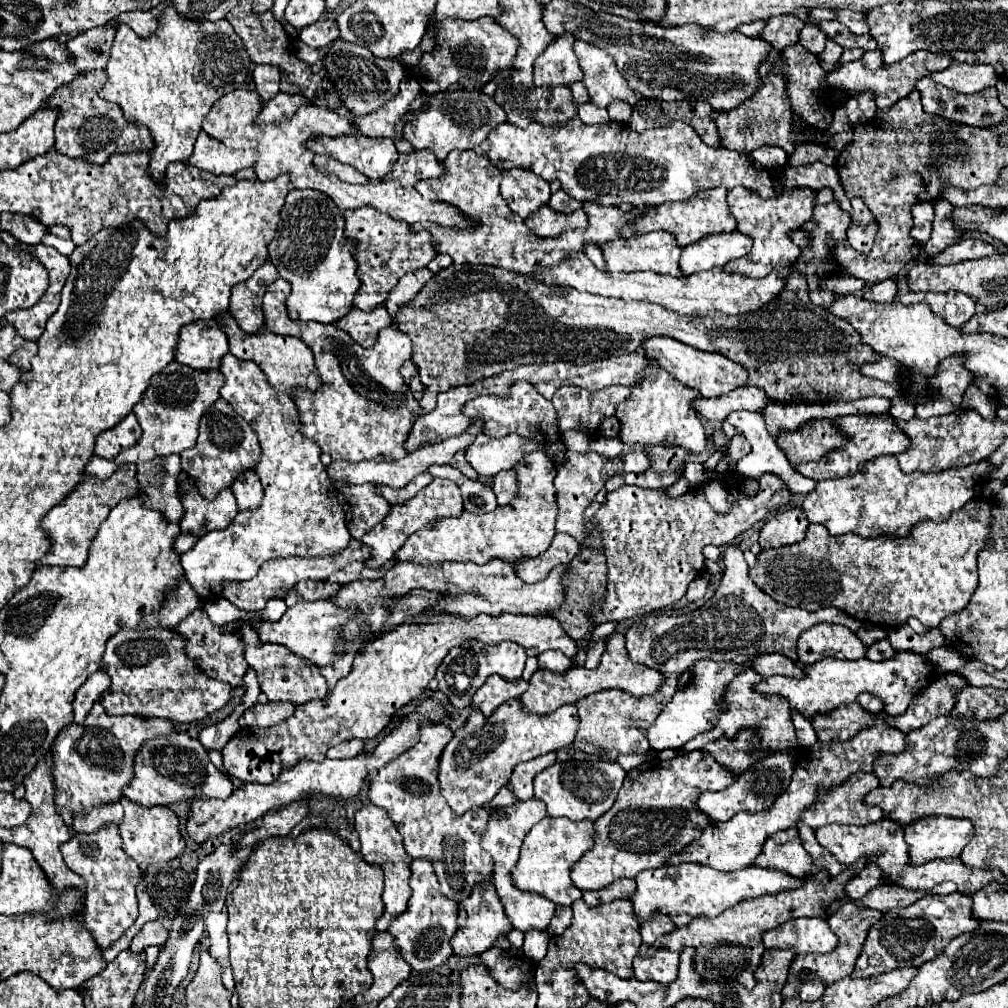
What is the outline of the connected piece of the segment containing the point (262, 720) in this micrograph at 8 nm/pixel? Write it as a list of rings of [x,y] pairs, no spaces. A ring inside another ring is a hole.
[[[267,702],[265,706],[255,704],[247,712],[243,712],[243,716],[239,718],[239,726],[241,728],[269,728],[287,720],[287,716],[293,716],[295,708],[297,706],[291,702]]]

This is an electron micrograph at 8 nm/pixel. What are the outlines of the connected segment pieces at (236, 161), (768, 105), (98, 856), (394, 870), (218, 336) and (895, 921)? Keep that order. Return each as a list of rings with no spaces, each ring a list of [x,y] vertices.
[[[201,132],[197,136],[189,164],[211,174],[235,174],[239,170],[253,168],[255,160],[257,160],[257,152],[231,150],[223,142],[211,138],[207,132]]]
[[[767,76],[759,90],[761,92],[755,92],[755,96],[747,104],[741,104],[737,110],[711,114],[717,124],[721,144],[729,150],[747,154],[763,144],[775,144],[791,154],[795,146],[795,134],[791,134],[791,102],[785,92],[785,80],[781,76]]]
[[[115,824],[103,826],[99,832],[93,834],[73,834],[69,842],[61,846],[61,854],[65,864],[85,880],[87,894],[85,894],[85,908],[77,918],[83,928],[93,936],[97,946],[105,950],[113,944],[121,934],[137,920],[137,898],[135,886],[141,878],[139,866],[123,852],[121,836]]]
[[[365,804],[361,810],[355,812],[355,824],[353,828],[359,834],[359,842],[361,842],[361,856],[365,862],[369,864],[377,864],[381,866],[383,874],[385,874],[385,892],[383,892],[383,902],[385,902],[385,912],[383,916],[377,920],[377,930],[387,930],[389,922],[399,916],[405,906],[407,900],[411,896],[411,888],[409,888],[409,878],[411,878],[411,856],[407,856],[405,848],[403,848],[403,838],[399,836],[399,832],[395,830],[391,818],[387,816],[387,812],[383,812],[383,808],[373,806],[373,804]]]
[[[199,320],[181,328],[175,360],[195,370],[219,368],[221,358],[229,352],[227,334],[217,320]]]
[[[953,892],[947,896],[923,896],[907,908],[895,908],[891,912],[885,912],[885,916],[871,926],[851,978],[875,978],[883,972],[907,966],[921,966],[937,958],[955,936],[973,932],[979,926],[979,920],[973,916],[971,908],[971,896]]]

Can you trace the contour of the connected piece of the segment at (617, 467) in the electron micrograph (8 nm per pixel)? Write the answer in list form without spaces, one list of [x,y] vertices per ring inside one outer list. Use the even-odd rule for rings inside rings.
[[[637,448],[629,454],[621,454],[617,458],[605,458],[595,452],[587,452],[587,454],[567,452],[565,460],[561,464],[557,464],[557,476],[555,476],[557,506],[559,506],[557,532],[565,532],[565,534],[573,536],[575,540],[583,540],[585,538],[583,510],[595,500],[595,494],[605,486],[607,478],[611,478],[613,474],[623,474],[623,472],[643,472],[647,468],[649,468],[649,458],[641,448]],[[605,460],[623,460],[623,462],[605,462]]]

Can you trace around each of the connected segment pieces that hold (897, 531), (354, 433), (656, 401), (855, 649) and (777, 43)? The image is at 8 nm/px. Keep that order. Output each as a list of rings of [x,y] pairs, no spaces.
[[[879,456],[863,464],[855,476],[819,482],[817,488],[805,496],[803,510],[809,522],[825,524],[835,536],[847,532],[865,538],[877,534],[905,536],[919,520],[943,522],[951,512],[963,508],[969,500],[979,498],[983,484],[991,480],[991,472],[995,472],[995,464],[979,460],[963,468],[949,468],[935,474],[907,474],[899,468],[895,456]]]
[[[283,278],[269,284],[263,296],[263,312],[265,326],[273,334],[295,336],[315,354],[315,366],[321,376],[319,390],[295,392],[295,404],[303,422],[301,432],[315,440],[321,452],[327,452],[333,460],[361,462],[375,460],[379,456],[395,460],[405,458],[407,434],[421,412],[419,400],[415,400],[399,372],[403,362],[411,358],[411,338],[389,326],[389,332],[383,332],[383,340],[379,340],[375,348],[365,350],[363,346],[355,344],[345,330],[335,328],[335,324],[291,320],[285,306],[289,288],[291,284],[287,284]]]
[[[647,358],[647,368],[643,370],[643,380],[631,388],[631,396],[627,398],[627,404],[619,404],[617,418],[623,422],[621,426],[621,440],[625,444],[675,444],[681,448],[687,448],[691,452],[705,450],[705,430],[701,420],[697,418],[697,412],[693,410],[693,400],[699,396],[697,390],[685,388],[657,364],[657,360]]]
[[[817,624],[805,630],[797,642],[797,656],[801,664],[813,664],[821,658],[835,656],[835,658],[849,658],[857,660],[867,654],[867,646],[841,624]]]
[[[795,14],[775,16],[775,20],[767,20],[765,28],[761,30],[761,36],[775,50],[785,50],[789,44],[799,42],[801,28],[803,28],[803,20],[799,20]]]

